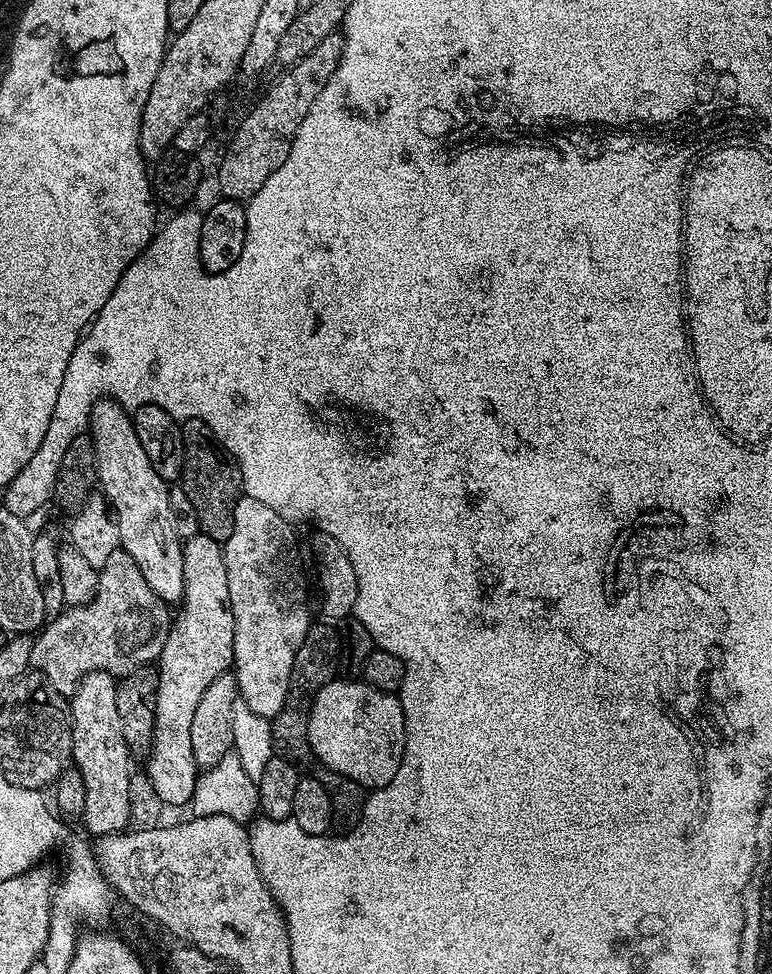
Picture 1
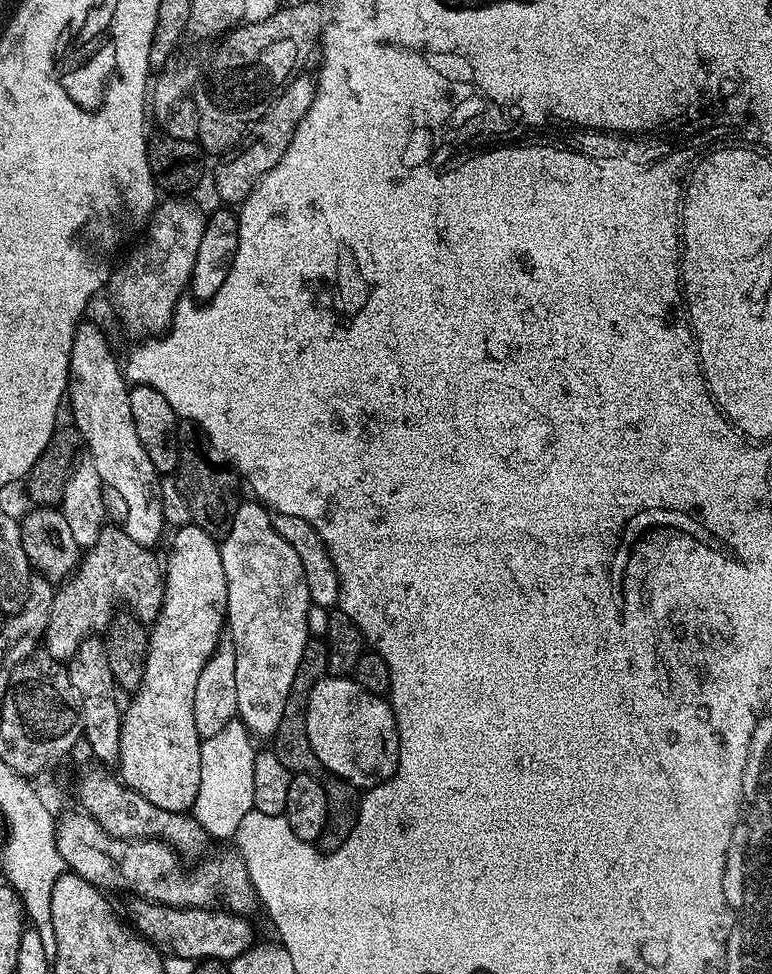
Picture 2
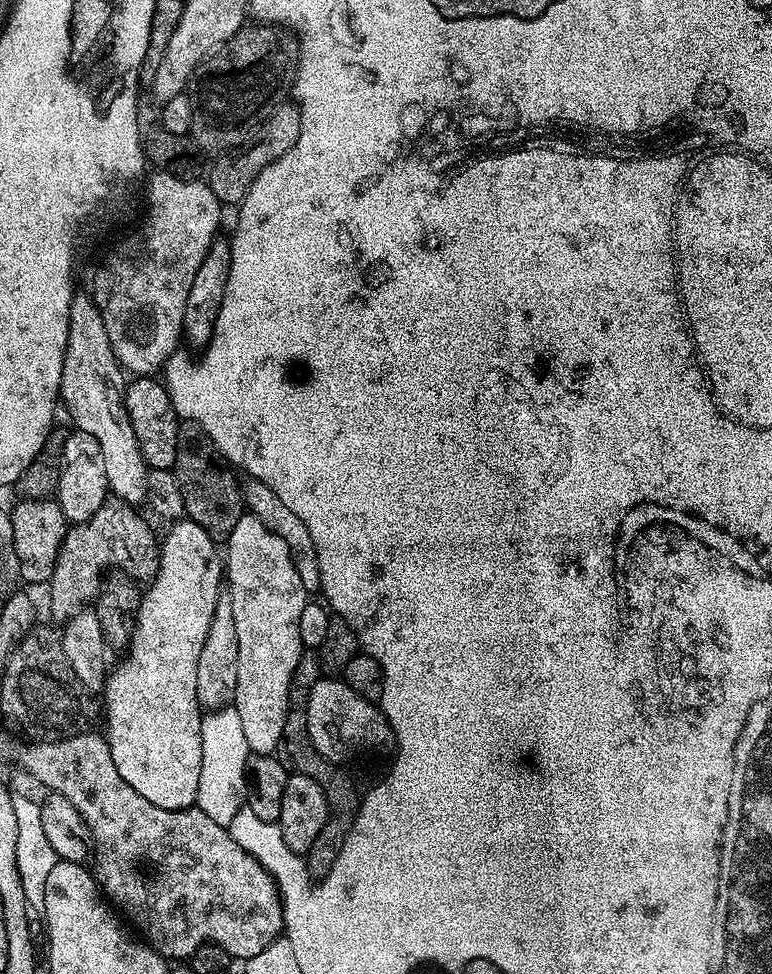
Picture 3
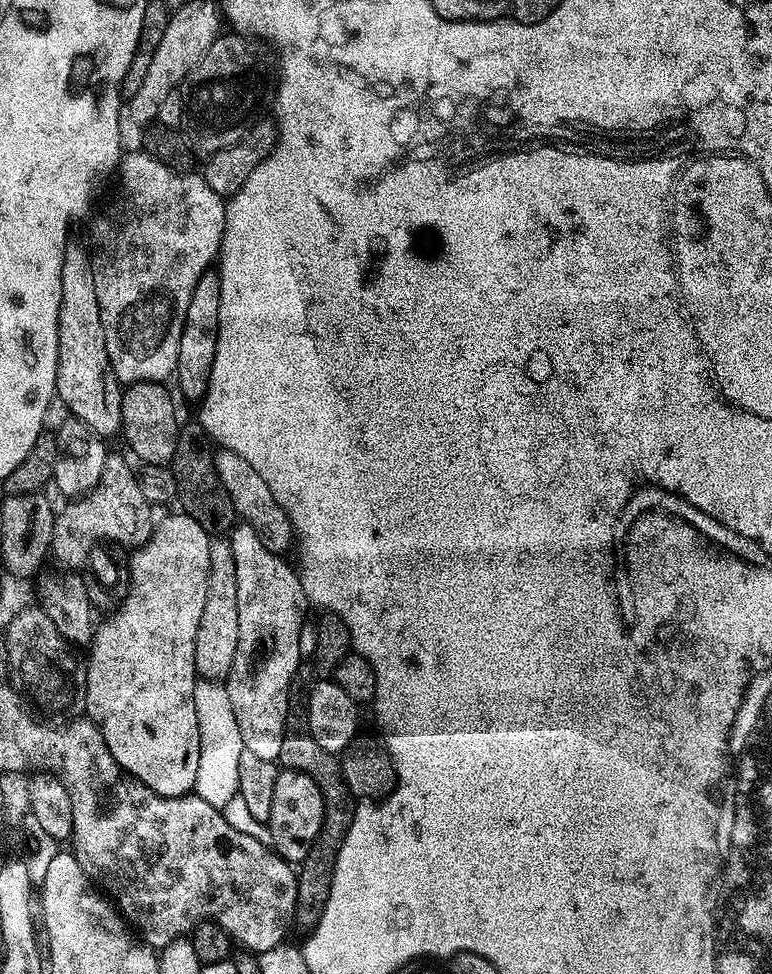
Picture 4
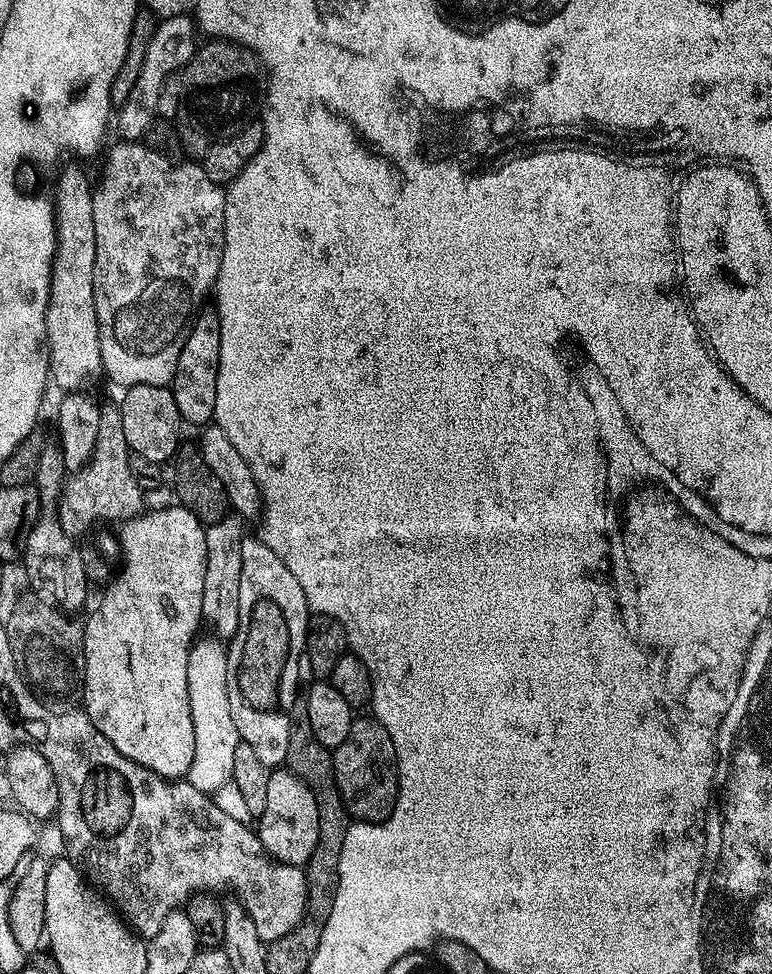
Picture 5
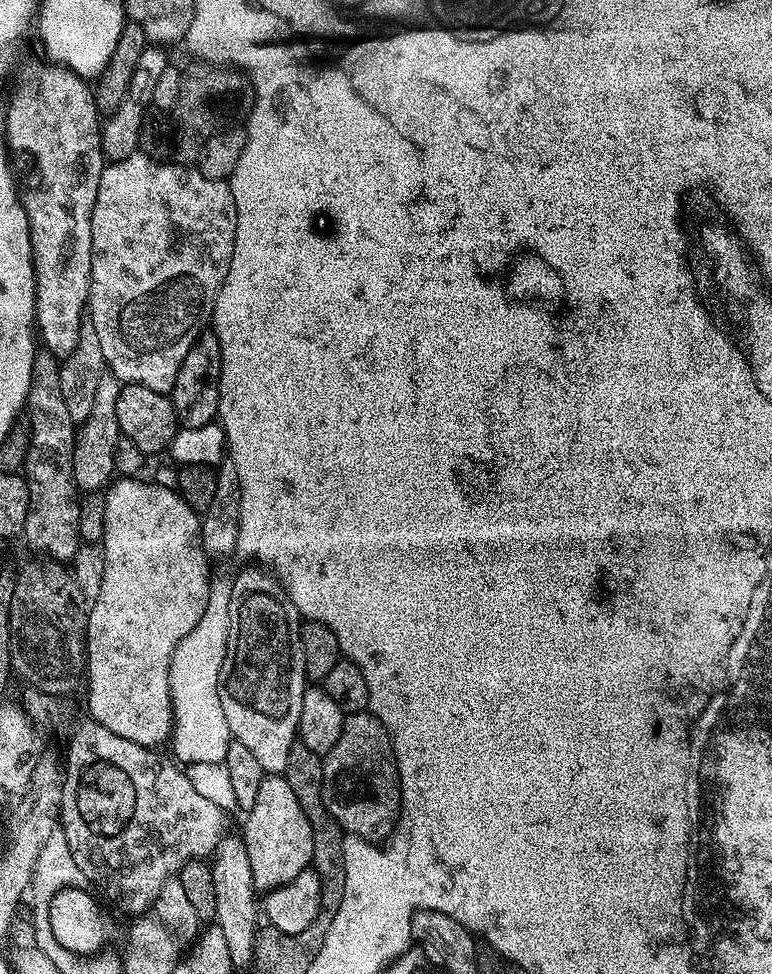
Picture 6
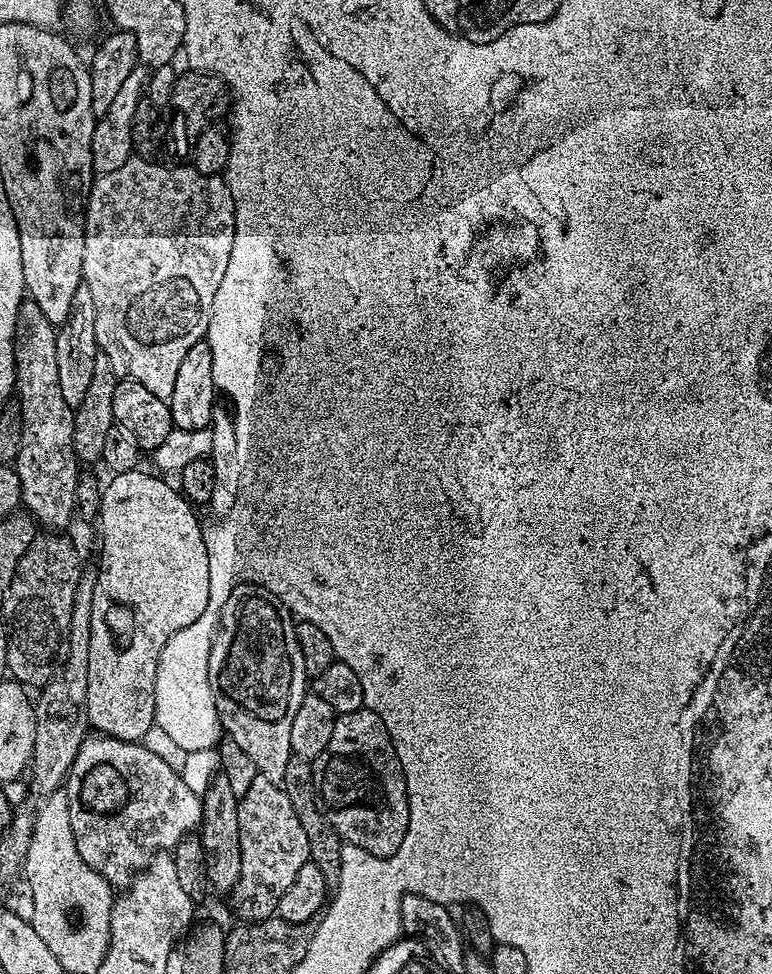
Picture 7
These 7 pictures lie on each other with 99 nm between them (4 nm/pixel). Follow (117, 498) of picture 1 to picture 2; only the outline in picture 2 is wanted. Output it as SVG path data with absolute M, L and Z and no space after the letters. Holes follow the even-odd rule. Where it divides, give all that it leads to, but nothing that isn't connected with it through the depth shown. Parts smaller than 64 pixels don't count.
M82 322L74 334L74 346L70 350L70 370L68 371L67 395L72 396L71 423L75 425L79 439L88 443L90 463L98 470L100 483L109 493L116 492L118 499L124 503L124 532L134 542L144 548L152 548L160 540L160 535L166 531L164 515L162 514L162 498L160 497L161 477L156 471L154 462L150 462L150 454L142 450L142 442L138 442L138 430L134 430L134 418L130 414L129 381L126 379L121 361L116 361L104 332L96 324Z

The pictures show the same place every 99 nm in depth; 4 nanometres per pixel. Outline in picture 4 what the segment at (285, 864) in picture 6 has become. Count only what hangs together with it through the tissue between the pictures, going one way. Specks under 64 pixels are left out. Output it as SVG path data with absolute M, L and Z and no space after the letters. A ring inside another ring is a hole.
M293 768L281 770L278 782L274 782L274 799L270 805L270 818L267 822L268 840L272 851L289 864L299 865L300 861L306 858L306 854L310 854L314 838L318 838L318 830L322 830L323 821L322 790L318 790L314 778Z

